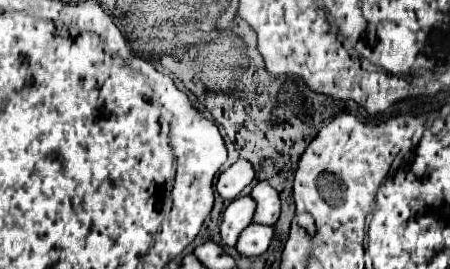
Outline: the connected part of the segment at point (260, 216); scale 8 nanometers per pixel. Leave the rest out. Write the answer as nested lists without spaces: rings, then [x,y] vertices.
[[[260,180],[252,188],[250,198],[256,202],[256,212],[254,212],[252,222],[266,224],[266,226],[276,224],[280,216],[280,200],[278,200],[278,192],[266,180]]]

